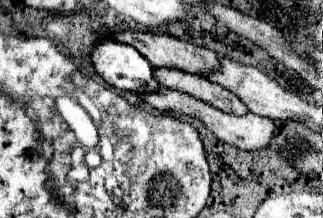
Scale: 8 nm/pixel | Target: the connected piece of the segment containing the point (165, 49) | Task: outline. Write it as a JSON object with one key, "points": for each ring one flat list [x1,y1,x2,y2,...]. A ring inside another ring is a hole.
{"points":[[121,30,119,40,133,48,137,48,151,66,167,66,167,68,179,68,191,74,205,76,207,70,215,70,219,66,219,58,213,50,195,46,191,42,185,42,177,36,169,34,155,34,155,32,133,32,133,30]]}

